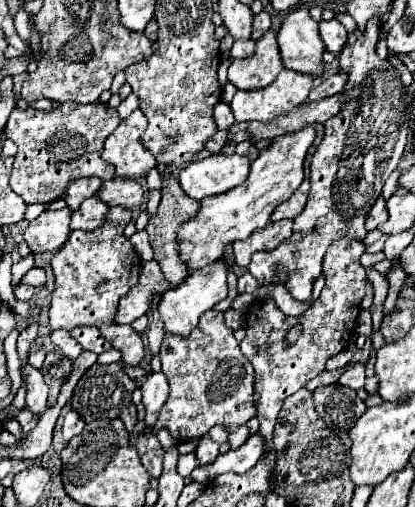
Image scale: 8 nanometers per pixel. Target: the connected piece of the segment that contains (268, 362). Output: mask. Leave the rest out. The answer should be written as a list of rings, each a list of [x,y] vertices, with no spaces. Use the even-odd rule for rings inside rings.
[[[343,237],[337,239],[323,259],[323,277],[325,287],[319,299],[299,317],[287,317],[275,303],[271,295],[255,299],[245,315],[245,339],[241,341],[243,355],[251,361],[255,369],[255,405],[257,419],[261,423],[259,433],[265,437],[265,451],[271,447],[273,427],[277,415],[283,407],[283,401],[307,385],[325,369],[325,361],[349,343],[355,319],[359,315],[359,305],[365,295],[365,267],[359,263],[359,257],[365,253],[365,243]],[[295,325],[301,325],[301,335],[295,343],[287,343],[287,333]]]

